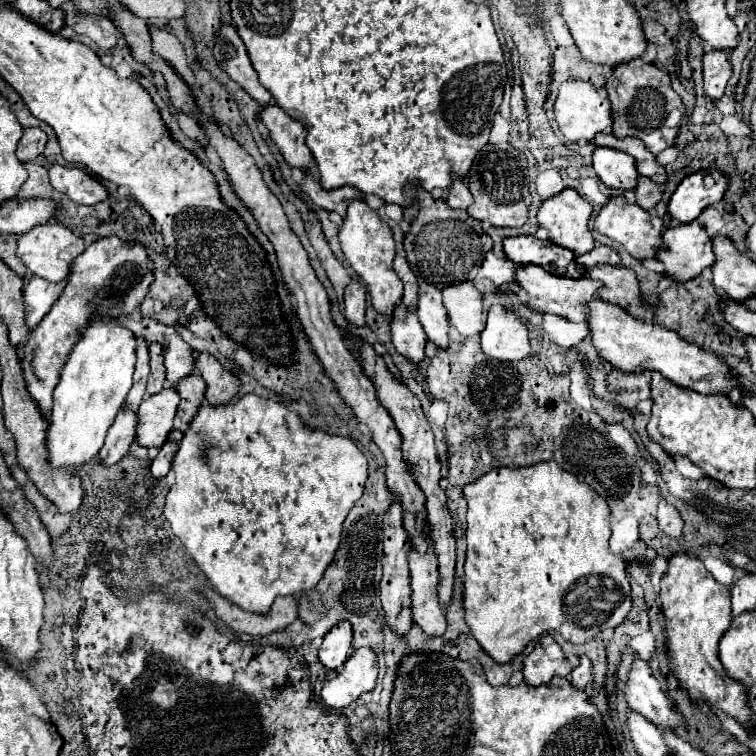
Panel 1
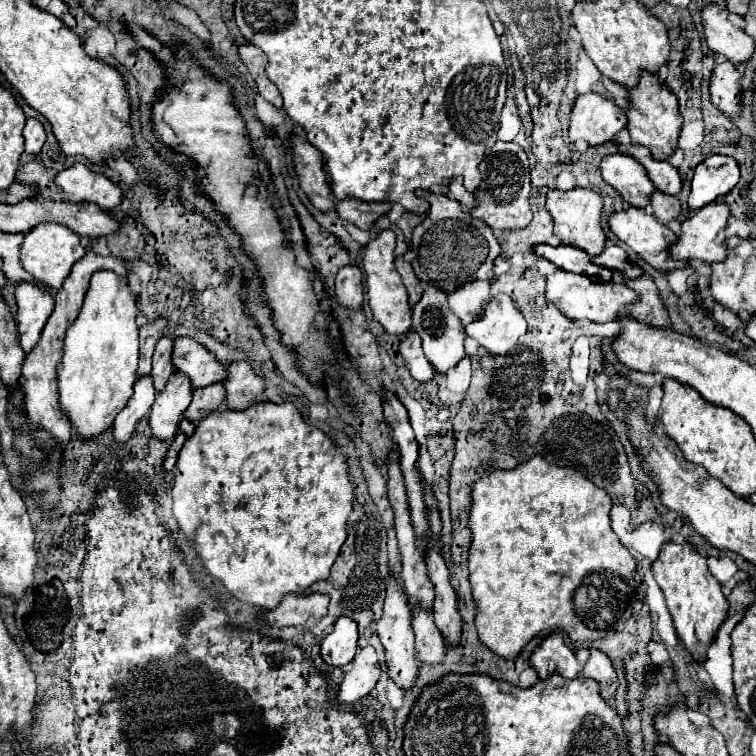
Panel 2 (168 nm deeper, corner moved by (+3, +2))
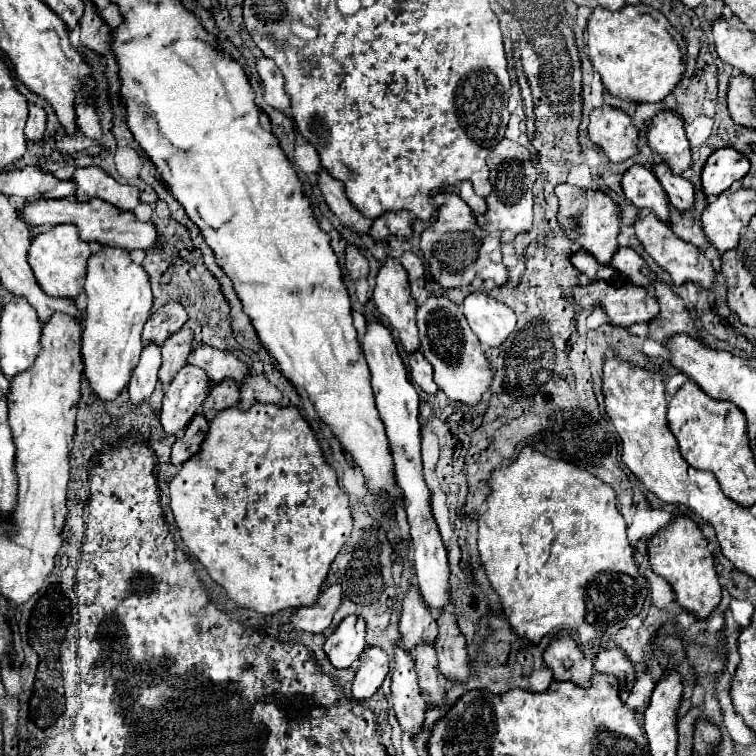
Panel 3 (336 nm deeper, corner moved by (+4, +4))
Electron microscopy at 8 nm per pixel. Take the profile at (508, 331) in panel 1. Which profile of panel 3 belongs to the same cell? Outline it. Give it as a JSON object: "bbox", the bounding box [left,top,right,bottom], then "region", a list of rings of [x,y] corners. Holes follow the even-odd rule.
{"bbox":[462,291,516,347],"region":[[[474,291],[462,303],[462,313],[482,345],[498,347],[516,327],[516,315],[488,293]]]}

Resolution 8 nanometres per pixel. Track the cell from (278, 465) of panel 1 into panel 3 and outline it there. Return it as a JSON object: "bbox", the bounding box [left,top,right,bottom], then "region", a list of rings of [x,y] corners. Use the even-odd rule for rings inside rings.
{"bbox":[170,405,352,615],"region":[[[252,405],[246,411],[240,411],[238,407],[232,409],[224,409],[220,411],[220,415],[214,417],[214,421],[210,423],[210,431],[202,443],[202,449],[198,455],[194,455],[192,459],[188,459],[180,473],[172,479],[170,483],[170,507],[174,511],[174,519],[176,525],[180,529],[180,537],[184,541],[184,545],[198,557],[198,561],[208,569],[210,577],[222,585],[228,593],[228,597],[246,609],[252,609],[256,613],[262,615],[272,615],[284,609],[294,609],[294,607],[306,607],[316,603],[322,583],[326,581],[328,569],[334,561],[334,557],[338,555],[338,551],[342,549],[342,545],[346,543],[346,539],[350,537],[352,531],[352,517],[350,517],[350,507],[348,507],[348,495],[338,487],[338,477],[336,471],[324,461],[322,451],[318,441],[314,439],[312,429],[308,427],[308,423],[302,419],[302,415],[298,413],[296,407],[278,407],[278,405]]]}

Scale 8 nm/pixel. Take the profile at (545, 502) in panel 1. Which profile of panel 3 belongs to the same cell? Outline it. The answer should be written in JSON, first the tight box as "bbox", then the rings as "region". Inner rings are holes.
{"bbox":[478,447,648,643],"region":[[[524,447],[516,461],[504,469],[496,469],[492,473],[490,479],[490,487],[492,493],[488,497],[488,509],[478,517],[478,551],[480,551],[480,559],[482,565],[488,573],[488,579],[492,583],[492,587],[498,591],[500,599],[502,599],[502,607],[504,613],[508,615],[510,625],[514,627],[516,633],[528,637],[534,643],[540,643],[542,637],[546,633],[550,633],[554,627],[566,625],[568,629],[574,629],[580,637],[582,643],[590,641],[590,639],[600,639],[604,635],[614,635],[620,627],[626,625],[626,621],[634,615],[638,615],[642,611],[642,605],[646,601],[648,595],[648,587],[646,587],[646,579],[640,575],[638,565],[634,561],[634,549],[626,539],[626,521],[620,515],[620,511],[616,509],[616,495],[612,491],[610,485],[602,483],[598,477],[594,477],[592,473],[588,473],[586,469],[568,463],[568,461],[560,461],[560,459],[550,459],[538,451],[534,451],[532,447]]]}

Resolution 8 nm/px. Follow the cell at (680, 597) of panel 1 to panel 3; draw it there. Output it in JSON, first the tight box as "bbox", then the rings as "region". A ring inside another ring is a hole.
{"bbox":[648,515,722,619],"region":[[[674,515],[664,529],[652,535],[648,539],[648,555],[654,573],[670,583],[670,587],[678,595],[678,603],[686,611],[696,613],[698,619],[706,619],[718,607],[722,587],[714,569],[714,557],[708,549],[708,541],[702,535],[700,527],[688,515]]]}

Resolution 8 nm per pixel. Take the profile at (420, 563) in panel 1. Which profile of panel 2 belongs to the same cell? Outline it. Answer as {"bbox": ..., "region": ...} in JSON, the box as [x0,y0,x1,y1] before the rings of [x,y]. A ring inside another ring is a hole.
{"bbox":[413,605,445,663],"region":[[[417,605],[413,607],[413,631],[417,657],[425,663],[441,663],[445,653],[445,641],[429,609],[417,609]]]}

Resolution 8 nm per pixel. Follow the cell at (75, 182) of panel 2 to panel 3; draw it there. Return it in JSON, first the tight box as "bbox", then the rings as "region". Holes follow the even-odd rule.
{"bbox":[74,167,140,209],"region":[[[82,167],[74,173],[78,191],[76,197],[78,201],[88,201],[88,199],[102,199],[118,209],[134,209],[140,203],[140,189],[134,185],[122,185],[114,177],[110,177],[104,169],[100,167]]]}

